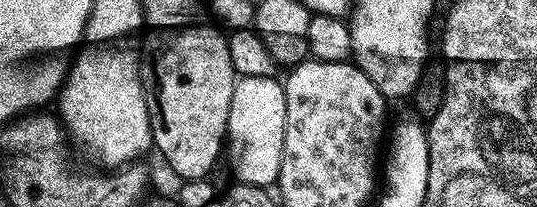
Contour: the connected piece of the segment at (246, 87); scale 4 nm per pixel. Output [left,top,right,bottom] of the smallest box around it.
[226,77,285,187]

